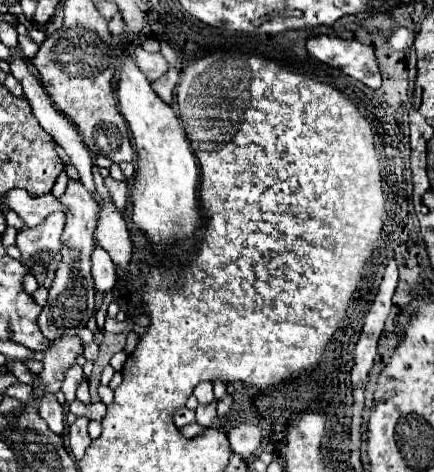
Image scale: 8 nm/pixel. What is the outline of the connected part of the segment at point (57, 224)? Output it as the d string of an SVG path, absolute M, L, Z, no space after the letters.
M52 213L48 215L38 227L34 229L22 229L18 233L18 249L22 253L20 263L32 273L32 275L54 275L58 269L58 263L62 259L62 229L66 223L64 213Z

